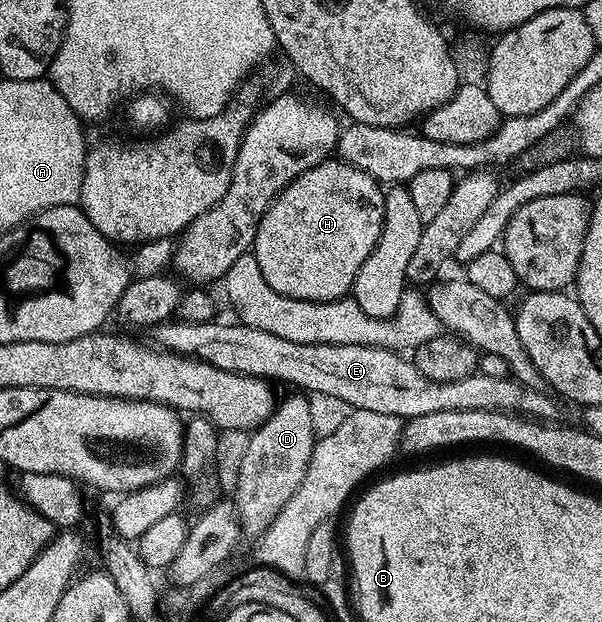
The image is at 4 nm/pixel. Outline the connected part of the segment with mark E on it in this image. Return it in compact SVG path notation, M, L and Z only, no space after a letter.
M169 320L155 326L153 333L156 338L154 341L166 351L194 356L229 372L260 376L262 379L271 379L275 382L287 380L291 384L298 384L301 387L298 389L308 390L313 394L321 392L323 395L345 398L355 409L375 410L379 414L395 414L402 418L435 414L435 410L471 410L472 408L499 408L514 414L524 414L526 417L536 418L542 422L552 421L556 417L553 415L557 412L557 404L548 396L550 395L548 391L540 392L539 389L533 388L534 386L526 386L513 378L508 380L505 376L474 374L459 378L458 381L429 380L426 373L418 368L412 359L404 360L406 357L400 351L377 348L375 345L300 344L240 322L229 324L221 320L201 323Z

